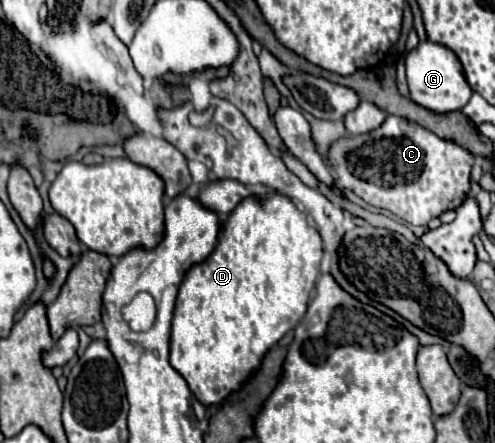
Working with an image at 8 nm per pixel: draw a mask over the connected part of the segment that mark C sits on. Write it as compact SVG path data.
M388 115L384 125L374 133L338 141L338 145L330 147L328 157L338 189L350 189L366 203L378 209L388 209L412 225L426 225L432 217L440 217L444 211L458 209L470 191L470 169L474 165L466 163L466 151L462 147L454 145L452 141L442 141L428 129L422 129L412 121L402 121L402 117L394 115Z

